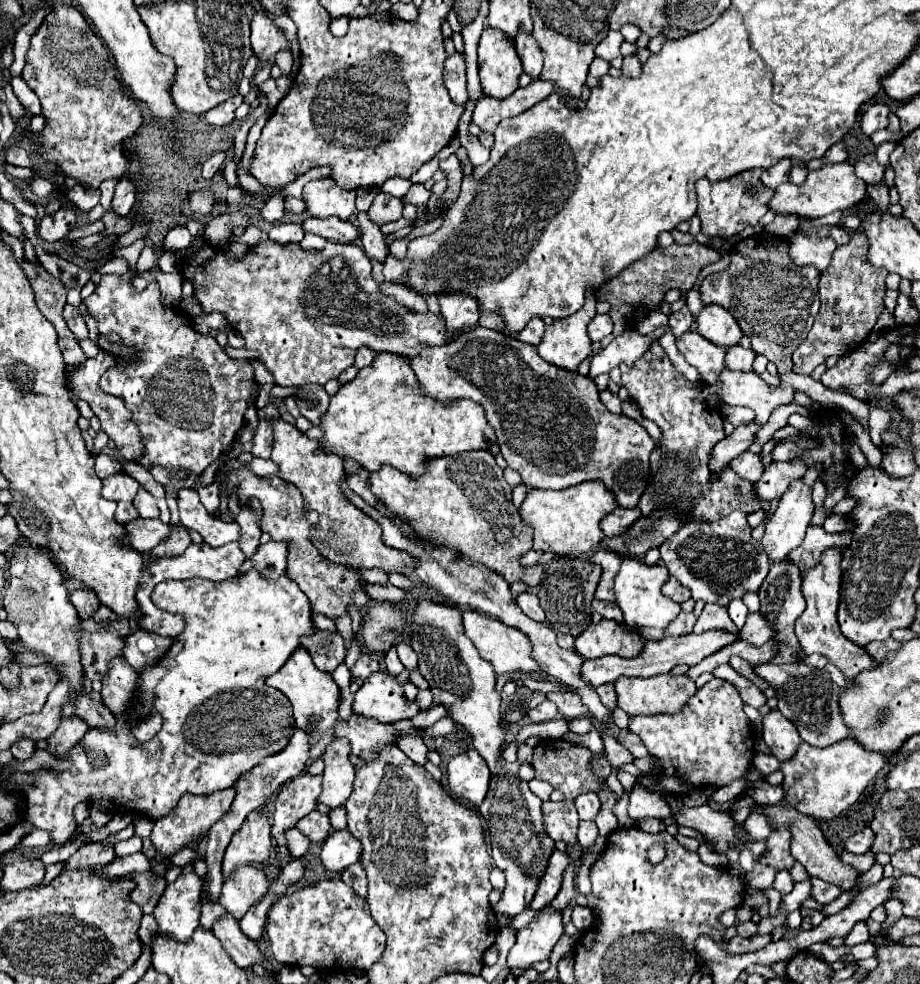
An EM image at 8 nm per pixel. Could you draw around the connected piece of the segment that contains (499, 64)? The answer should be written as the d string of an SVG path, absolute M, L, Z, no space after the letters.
M486 28L478 44L478 70L484 96L508 98L518 88L522 64L516 48L498 30Z

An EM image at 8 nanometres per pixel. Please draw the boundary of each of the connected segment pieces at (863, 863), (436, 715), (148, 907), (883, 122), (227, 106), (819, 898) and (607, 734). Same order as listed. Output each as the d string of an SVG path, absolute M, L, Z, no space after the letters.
M870 850L868 854L864 854L864 856L854 856L854 854L842 852L840 858L842 858L844 862L848 862L850 866L856 866L856 870L860 870L860 872L866 872L866 870L876 862L876 856L874 856L872 850Z
M432 706L428 710L420 710L410 722L416 726L416 730L426 730L430 728L436 720L444 718L446 716L446 708L444 706Z
M134 872L130 878L136 882L136 888L132 890L130 898L136 902L144 914L152 914L158 898L162 896L166 882L162 876L156 876L152 872Z
M870 104L870 108L862 114L860 126L866 136L870 136L876 130L882 130L888 126L888 114L890 106L888 104Z
M234 94L232 98L228 98L226 102L222 102L220 106L212 108L206 112L206 120L212 126L228 126L234 122L234 110L242 104L242 96Z
M811 877L810 882L812 882L812 890L810 890L812 900L823 905L833 902L842 893L838 886L826 883L819 878Z
M612 728L602 730L600 736L602 736L602 742L604 742L604 748L606 748L606 754L608 754L608 758L610 758L612 768L624 766L624 764L632 762L632 754L630 754L628 750L624 750L624 748L618 744L618 740L616 740Z

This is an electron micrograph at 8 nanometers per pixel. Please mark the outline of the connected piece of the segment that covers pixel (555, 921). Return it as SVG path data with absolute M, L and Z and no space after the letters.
M546 906L534 920L518 932L516 944L508 954L510 968L530 968L534 962L548 960L554 944L564 932L560 910Z

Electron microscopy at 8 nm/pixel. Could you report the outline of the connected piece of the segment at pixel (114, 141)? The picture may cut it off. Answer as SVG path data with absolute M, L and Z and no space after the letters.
M60 4L46 14L42 24L30 38L22 80L40 98L42 114L46 118L44 130L40 132L40 154L44 160L56 164L64 176L70 176L88 188L98 188L106 178L116 178L126 172L128 160L122 152L122 142L126 138L132 138L140 128L142 110L136 100L132 100L124 92L122 84L116 78L116 68L110 62L108 48L88 26L86 18L78 8Z

